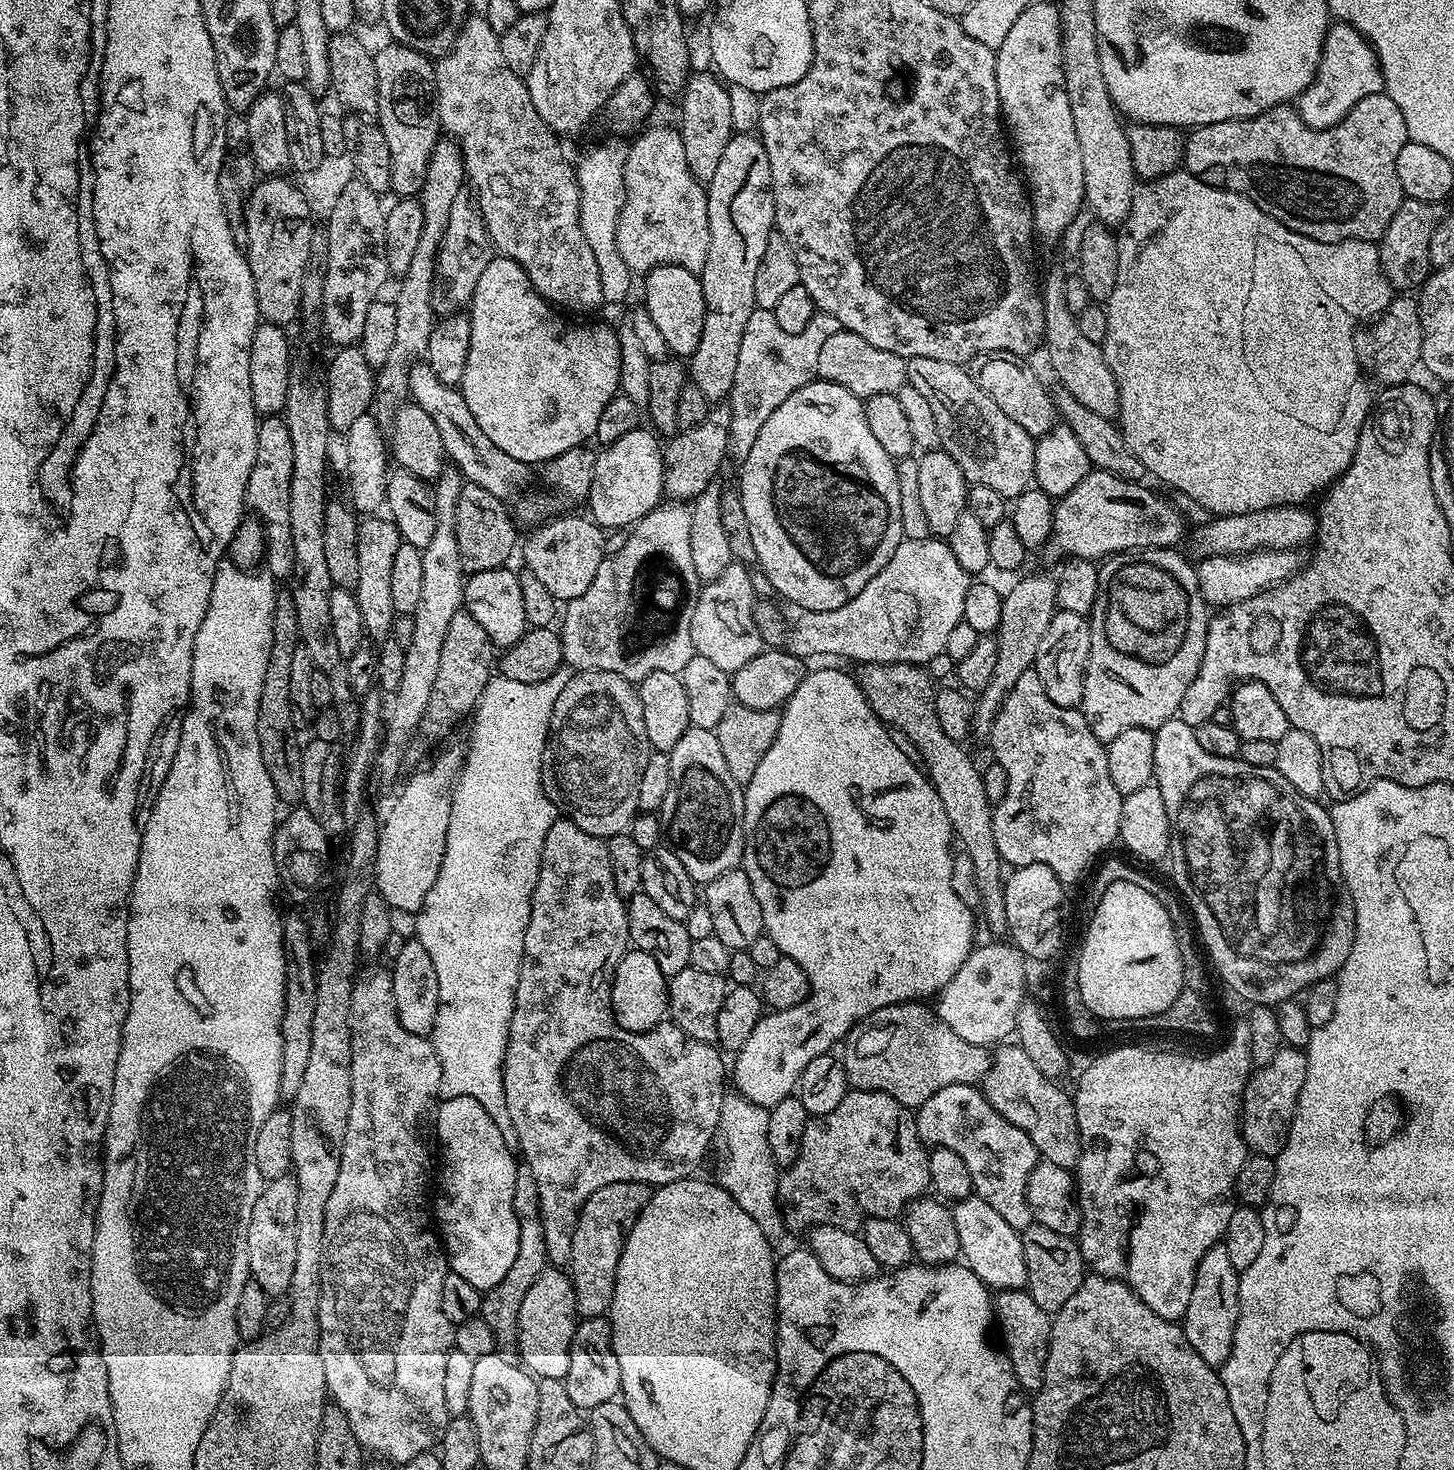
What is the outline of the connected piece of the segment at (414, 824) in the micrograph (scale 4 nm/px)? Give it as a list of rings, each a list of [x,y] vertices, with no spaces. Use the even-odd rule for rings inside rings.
[[[463,747],[442,749],[425,768],[418,769],[405,782],[388,817],[383,817],[378,838],[374,888],[389,908],[397,913],[419,912],[438,878],[438,870],[446,854],[446,832],[450,830],[452,790],[464,766],[465,755]]]

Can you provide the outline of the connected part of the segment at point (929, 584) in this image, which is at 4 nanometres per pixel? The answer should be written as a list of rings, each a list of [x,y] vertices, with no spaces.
[[[943,539],[904,540],[898,546],[898,550],[894,550],[894,558],[890,558],[890,562],[886,562],[886,566],[882,566],[882,570],[878,570],[878,574],[874,574],[874,578],[870,578],[870,582],[866,582],[866,586],[862,586],[859,594],[854,598],[850,598],[850,602],[846,602],[846,606],[838,606],[838,610],[796,608],[793,611],[793,616],[790,616],[790,627],[786,641],[787,651],[797,658],[809,658],[808,656],[845,656],[848,660],[857,660],[857,665],[860,666],[866,664],[918,664],[926,666],[936,654],[944,650],[946,638],[950,638],[950,633],[954,630],[954,626],[958,626],[963,621],[964,607],[966,606],[966,590],[973,582],[973,577],[969,572],[962,570],[962,566],[958,566],[958,558],[954,558],[954,550],[950,550],[950,546]]]

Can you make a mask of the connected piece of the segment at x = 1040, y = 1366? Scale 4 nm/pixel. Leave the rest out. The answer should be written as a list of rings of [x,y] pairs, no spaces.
[[[1023,1288],[997,1291],[994,1296],[994,1324],[998,1329],[998,1336],[1004,1339],[1002,1351],[1007,1356],[1010,1366],[1014,1370],[1014,1378],[1020,1383],[1025,1393],[1039,1392],[1044,1381],[1046,1370],[1046,1354],[1052,1337],[1052,1316]]]

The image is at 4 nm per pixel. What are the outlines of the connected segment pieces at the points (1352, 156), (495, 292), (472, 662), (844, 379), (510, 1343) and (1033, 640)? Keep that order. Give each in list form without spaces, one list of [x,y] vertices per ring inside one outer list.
[[[1379,92],[1370,94],[1370,98],[1362,98],[1362,102],[1355,104],[1350,110],[1350,114],[1346,114],[1346,118],[1342,122],[1330,126],[1325,132],[1316,132],[1310,126],[1306,126],[1306,122],[1302,122],[1295,107],[1288,104],[1268,108],[1262,114],[1251,116],[1248,120],[1227,120],[1226,122],[1201,124],[1200,127],[1191,129],[1187,133],[1182,168],[1183,171],[1189,172],[1210,186],[1225,188],[1250,198],[1250,202],[1254,202],[1258,206],[1258,210],[1262,210],[1270,218],[1282,222],[1282,226],[1286,226],[1306,238],[1314,238],[1318,242],[1342,242],[1343,240],[1376,242],[1383,236],[1386,226],[1390,226],[1390,218],[1394,218],[1398,206],[1402,206],[1402,202],[1406,199],[1402,190],[1402,182],[1398,182],[1398,170],[1396,169],[1398,153],[1406,143],[1409,143],[1409,138],[1406,130],[1406,118],[1402,118],[1402,110],[1398,110],[1398,106],[1394,106],[1394,102],[1387,94]]]
[[[499,254],[493,255],[492,261],[482,270],[478,278],[478,286],[474,286],[472,303],[470,305],[470,354],[466,358],[466,370],[462,374],[462,382],[459,384],[460,393],[466,398],[466,406],[470,406],[470,414],[474,414],[474,422],[482,426],[482,434],[498,446],[498,450],[506,450],[510,458],[518,458],[518,462],[529,466],[543,466],[549,460],[558,458],[558,454],[566,454],[566,450],[587,445],[593,439],[598,430],[598,418],[602,418],[602,410],[620,392],[620,337],[615,331],[603,328],[600,324],[592,324],[589,328],[582,325],[567,324],[565,317],[547,300],[542,299],[538,290],[530,282],[526,270],[518,266],[510,258]]]
[[[458,611],[450,618],[450,630],[446,642],[442,642],[442,662],[438,666],[438,679],[434,681],[434,690],[430,690],[430,702],[426,706],[424,720],[420,723],[420,732],[436,740],[444,736],[464,715],[475,709],[480,701],[482,690],[494,675],[494,649],[486,630],[474,622],[466,611]]]
[[[843,330],[826,338],[826,343],[818,354],[816,374],[819,379],[846,386],[850,394],[861,398],[874,394],[894,394],[903,384],[908,383],[905,357],[890,354],[890,350],[878,350],[878,346],[866,342],[866,338],[858,338],[858,334]]]
[[[520,1162],[516,1166],[514,1178],[514,1214],[518,1218],[518,1254],[508,1271],[490,1291],[483,1293],[480,1302],[480,1316],[494,1330],[496,1347],[503,1355],[512,1358],[518,1352],[518,1310],[522,1310],[522,1302],[526,1298],[526,1290],[538,1279],[544,1269],[549,1267],[546,1254],[546,1238],[542,1230],[542,1214],[538,1198],[538,1182],[534,1174],[530,1174],[528,1165]]]
[[[1021,575],[1016,585],[1009,592],[1003,593],[1002,622],[994,633],[998,642],[998,663],[994,666],[994,678],[979,693],[975,701],[976,709],[972,715],[972,732],[975,735],[987,737],[992,730],[992,723],[1010,690],[1014,690],[1014,682],[1026,670],[1036,663],[1038,654],[1038,642],[1042,634],[1050,626],[1053,616],[1058,609],[1056,607],[1056,581],[1048,576],[1024,576]]]

